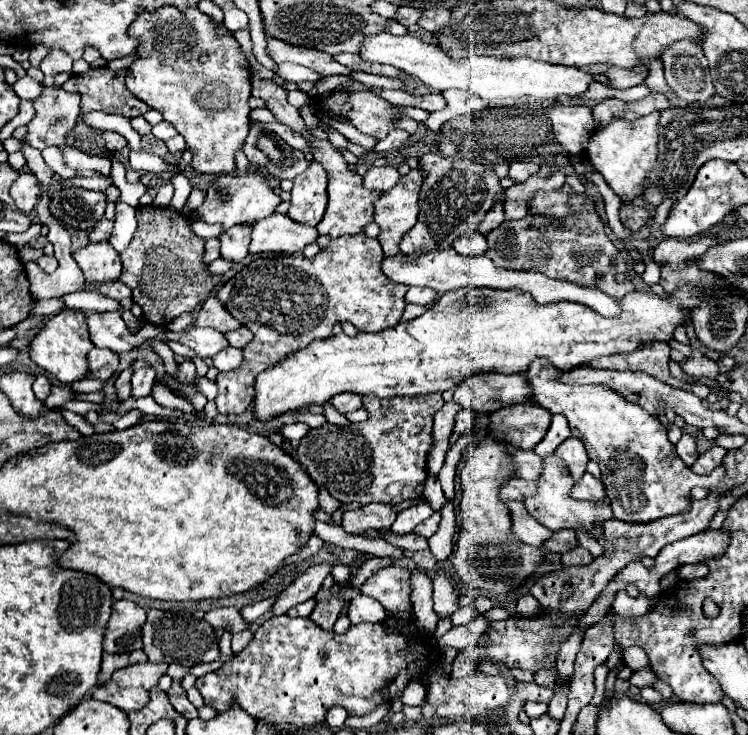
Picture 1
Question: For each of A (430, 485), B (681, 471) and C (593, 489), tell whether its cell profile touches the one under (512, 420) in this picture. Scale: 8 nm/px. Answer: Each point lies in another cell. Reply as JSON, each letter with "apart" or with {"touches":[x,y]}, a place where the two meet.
{"A":"apart","B":{"touches":[542,407]},"C":"apart"}

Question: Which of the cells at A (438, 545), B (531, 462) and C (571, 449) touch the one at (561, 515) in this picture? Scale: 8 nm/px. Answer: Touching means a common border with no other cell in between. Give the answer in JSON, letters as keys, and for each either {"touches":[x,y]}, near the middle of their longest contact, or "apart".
{"A":"apart","B":{"touches":[542,470]},"C":{"touches":[566,466]}}

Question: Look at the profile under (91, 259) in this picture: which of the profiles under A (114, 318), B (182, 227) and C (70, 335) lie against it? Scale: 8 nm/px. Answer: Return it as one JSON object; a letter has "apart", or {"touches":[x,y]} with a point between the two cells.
{"A":"apart","B":{"touches":[121,265]},"C":"apart"}

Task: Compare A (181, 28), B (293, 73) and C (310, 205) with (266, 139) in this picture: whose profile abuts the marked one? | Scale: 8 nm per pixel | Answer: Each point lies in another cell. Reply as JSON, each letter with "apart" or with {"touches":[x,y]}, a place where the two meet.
{"A":{"touches":[245,139]},"B":"apart","C":{"touches":[302,171]}}

